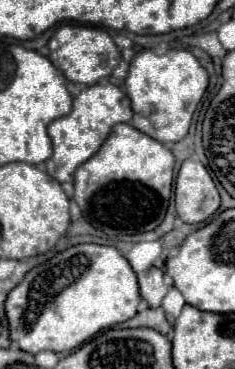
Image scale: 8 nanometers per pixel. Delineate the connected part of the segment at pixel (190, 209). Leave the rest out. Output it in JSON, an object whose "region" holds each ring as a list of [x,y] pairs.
{"region":[[[185,160],[175,180],[175,208],[183,222],[199,224],[217,212],[219,192],[207,168],[199,160]]]}

